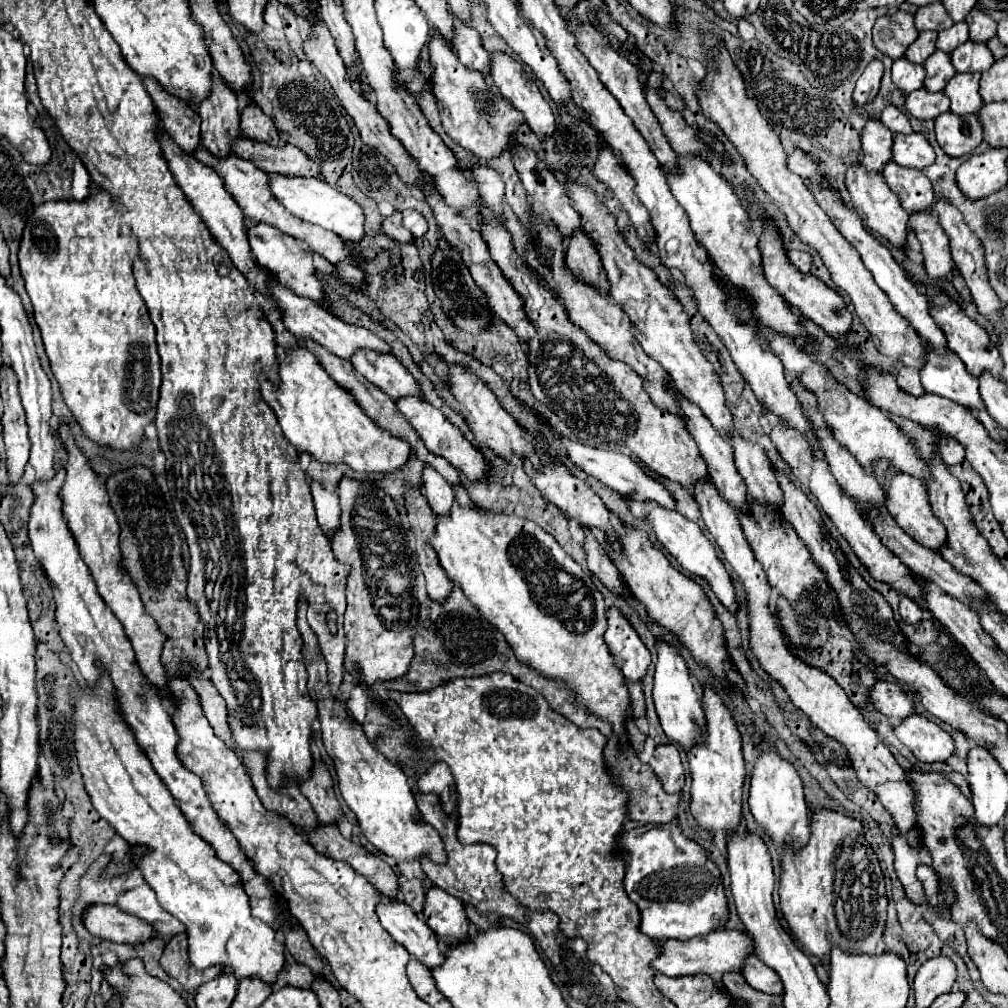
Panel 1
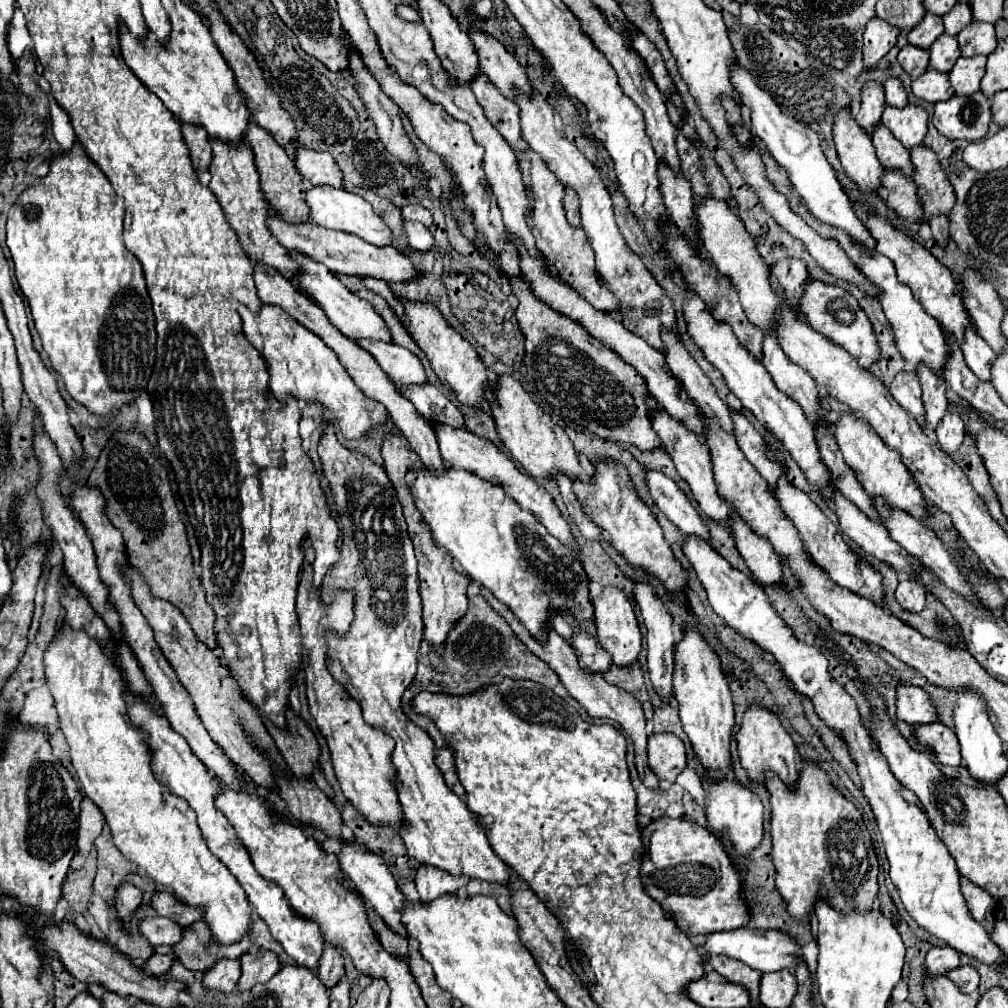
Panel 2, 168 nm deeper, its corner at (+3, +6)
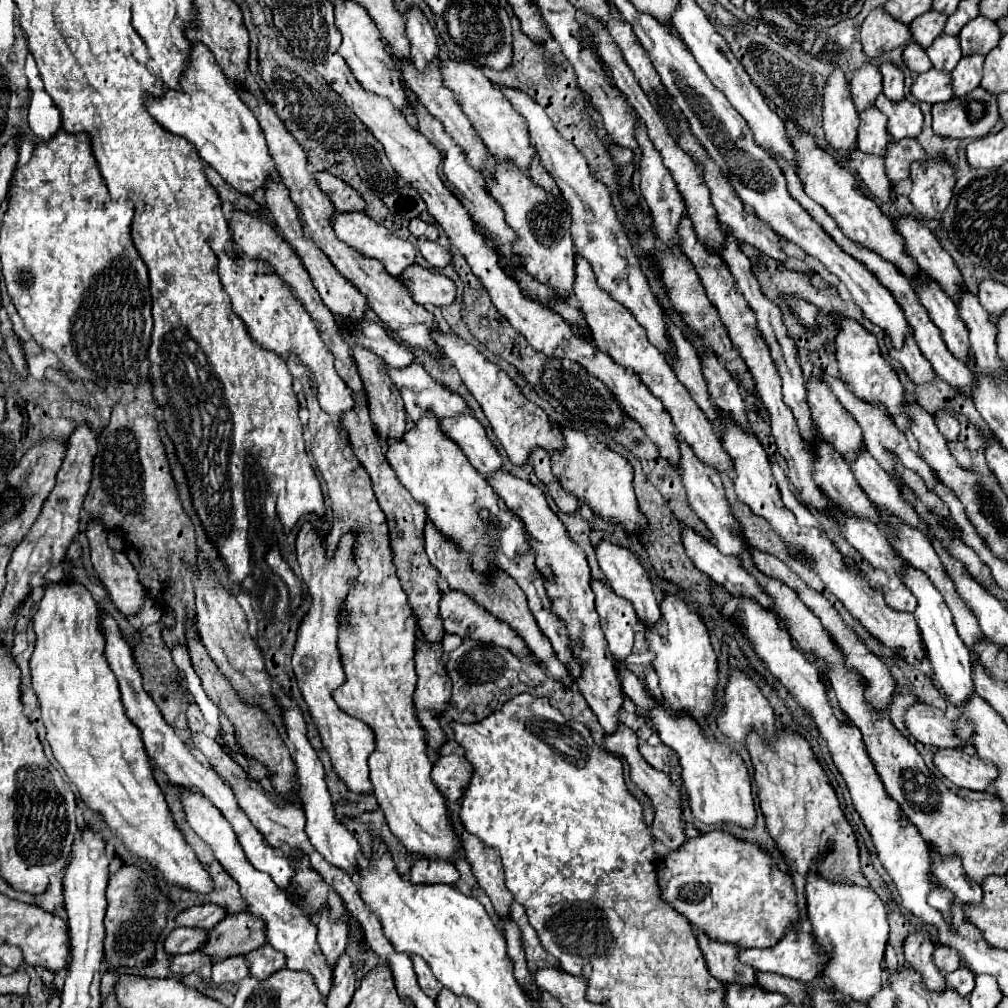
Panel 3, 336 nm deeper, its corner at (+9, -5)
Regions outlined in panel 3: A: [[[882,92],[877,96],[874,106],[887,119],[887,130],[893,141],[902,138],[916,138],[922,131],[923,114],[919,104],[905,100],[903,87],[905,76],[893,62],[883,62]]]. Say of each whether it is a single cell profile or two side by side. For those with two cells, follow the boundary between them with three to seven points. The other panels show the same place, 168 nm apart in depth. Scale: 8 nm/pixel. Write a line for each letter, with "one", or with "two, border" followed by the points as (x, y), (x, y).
A: two, border (882, 90), (892, 101), (899, 101), (903, 96)

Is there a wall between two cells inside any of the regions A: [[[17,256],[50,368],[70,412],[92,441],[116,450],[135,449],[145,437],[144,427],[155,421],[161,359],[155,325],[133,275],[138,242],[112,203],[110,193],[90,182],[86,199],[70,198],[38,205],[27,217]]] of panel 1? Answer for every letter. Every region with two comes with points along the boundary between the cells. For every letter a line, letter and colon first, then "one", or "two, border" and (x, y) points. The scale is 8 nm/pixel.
A: one

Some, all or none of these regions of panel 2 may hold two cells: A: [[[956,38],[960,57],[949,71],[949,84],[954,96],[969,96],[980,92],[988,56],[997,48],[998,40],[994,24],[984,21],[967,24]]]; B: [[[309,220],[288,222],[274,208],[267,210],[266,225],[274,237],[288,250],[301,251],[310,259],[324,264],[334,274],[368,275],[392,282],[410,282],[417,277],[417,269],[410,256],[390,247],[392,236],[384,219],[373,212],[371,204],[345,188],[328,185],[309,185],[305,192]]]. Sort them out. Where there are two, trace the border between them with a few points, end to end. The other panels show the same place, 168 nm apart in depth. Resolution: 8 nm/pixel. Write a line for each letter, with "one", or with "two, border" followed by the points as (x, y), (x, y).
A: two, border (960, 56), (967, 57), (976, 54), (987, 56)
B: two, border (309, 220), (318, 226), (351, 232), (377, 246), (389, 246)

